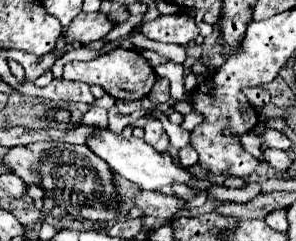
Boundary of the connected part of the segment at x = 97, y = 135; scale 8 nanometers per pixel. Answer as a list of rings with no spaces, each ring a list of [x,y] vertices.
[[[99,128],[99,130],[93,130],[87,138],[87,146],[99,156],[103,158],[117,174],[121,174],[123,178],[131,180],[133,184],[137,184],[141,190],[157,190],[159,186],[165,186],[165,184],[173,184],[173,182],[181,182],[181,184],[187,184],[191,186],[193,182],[193,176],[187,168],[181,168],[179,164],[175,164],[171,160],[169,154],[159,154],[153,146],[149,146],[143,138],[125,138],[121,134],[115,134],[111,132],[109,128]]]

